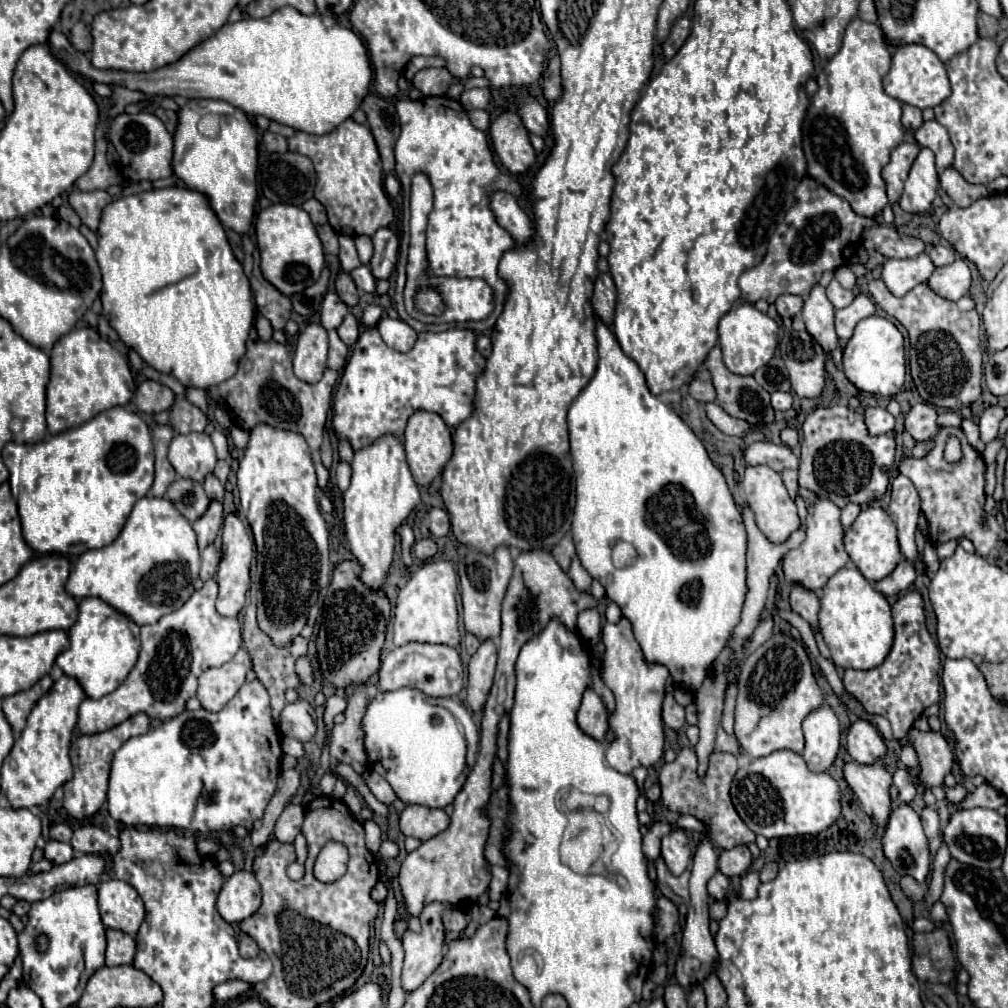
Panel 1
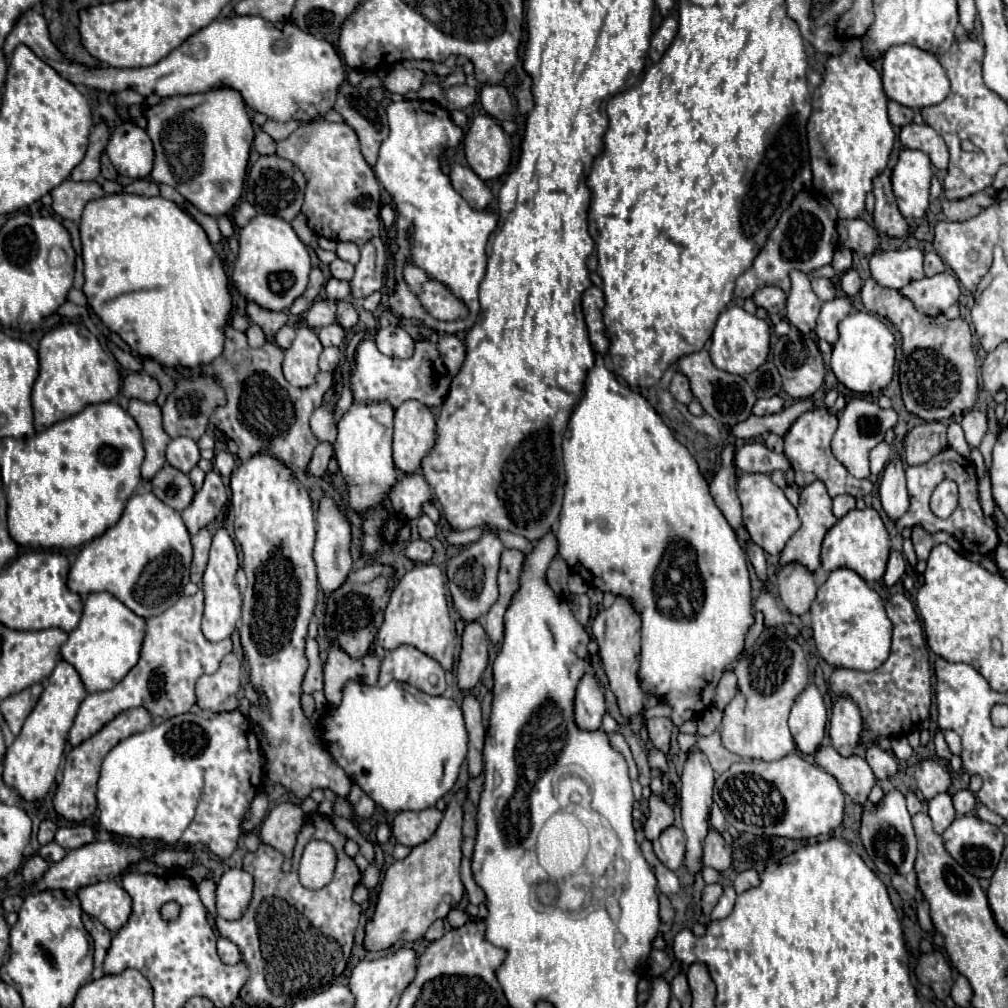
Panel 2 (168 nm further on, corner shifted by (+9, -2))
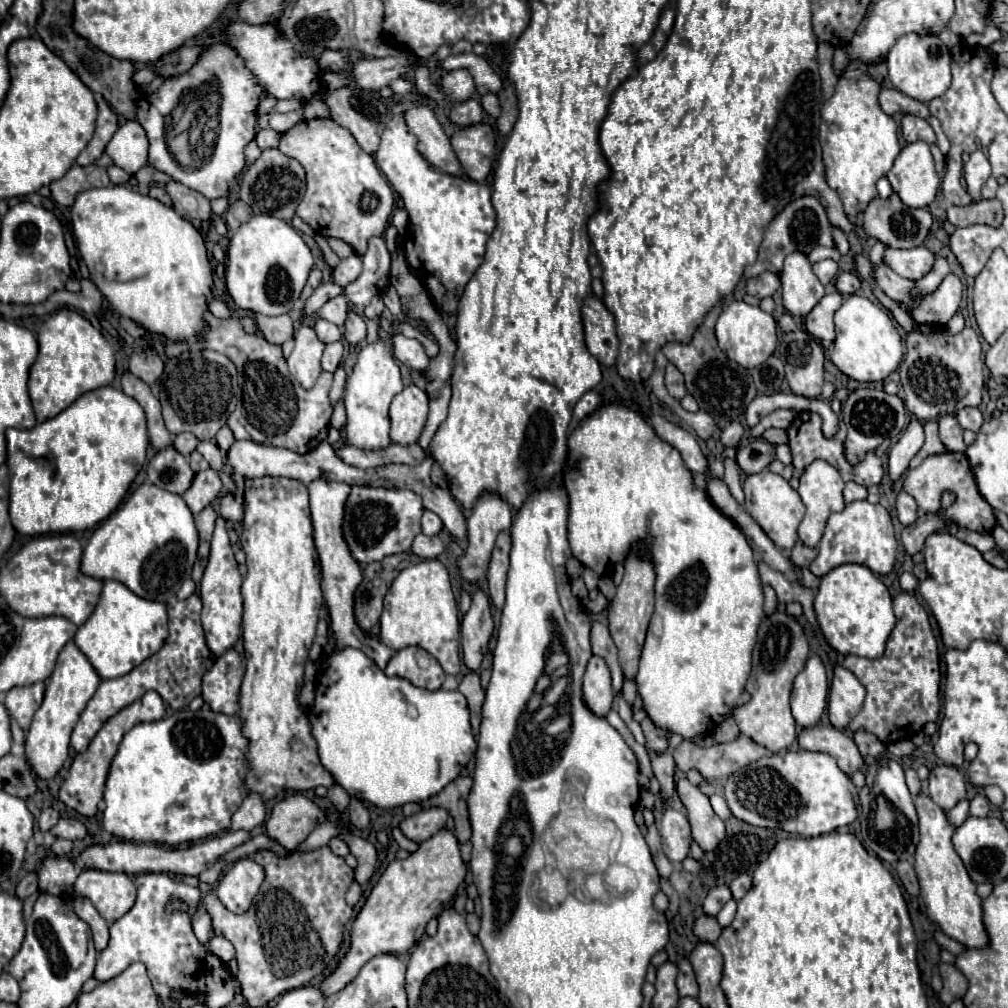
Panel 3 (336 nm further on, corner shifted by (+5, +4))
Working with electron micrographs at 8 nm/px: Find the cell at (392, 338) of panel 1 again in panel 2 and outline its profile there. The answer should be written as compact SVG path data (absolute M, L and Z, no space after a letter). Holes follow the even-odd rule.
M385 327L375 335L377 349L387 357L409 359L415 351L415 341L401 327Z

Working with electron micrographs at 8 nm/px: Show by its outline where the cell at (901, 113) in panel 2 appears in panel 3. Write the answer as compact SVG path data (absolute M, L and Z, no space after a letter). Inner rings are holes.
M881 89L879 93L879 105L887 115L895 115L895 113L909 113L909 115L917 115L921 119L929 117L929 109L925 103L907 97L905 93L897 91L897 89Z

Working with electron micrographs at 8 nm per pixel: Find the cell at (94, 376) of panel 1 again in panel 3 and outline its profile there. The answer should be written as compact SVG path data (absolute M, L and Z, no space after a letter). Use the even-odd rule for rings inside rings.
M73 309L57 311L41 325L37 337L39 355L29 373L29 395L37 415L37 423L55 417L73 401L77 401L83 393L113 383L115 377L113 347L107 343L101 331L97 331L77 311Z

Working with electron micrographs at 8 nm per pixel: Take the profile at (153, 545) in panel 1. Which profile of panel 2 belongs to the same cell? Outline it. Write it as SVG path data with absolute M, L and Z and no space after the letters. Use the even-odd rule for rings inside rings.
M137 493L129 497L121 519L105 531L105 535L99 535L97 539L85 543L69 571L69 589L79 595L89 595L95 591L109 591L115 595L121 603L125 603L133 613L141 615L143 619L161 615L167 611L183 593L183 587L189 583L189 567L191 567L191 541L189 531L179 515L179 511L173 511L169 505L161 503L153 493Z

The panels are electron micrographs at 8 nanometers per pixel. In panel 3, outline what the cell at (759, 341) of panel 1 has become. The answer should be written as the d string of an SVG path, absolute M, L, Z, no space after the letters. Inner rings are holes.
M731 301L721 311L715 325L715 333L717 333L719 347L727 353L727 357L745 369L753 369L765 363L777 347L777 323L773 315L761 311L759 307L747 305L745 301Z

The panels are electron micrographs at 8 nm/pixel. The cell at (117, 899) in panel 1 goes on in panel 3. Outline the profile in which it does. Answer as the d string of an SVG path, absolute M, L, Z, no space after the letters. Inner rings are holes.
M81 871L75 881L75 895L89 897L99 915L113 923L123 917L135 903L137 889L133 881L125 873L109 873L109 871Z

